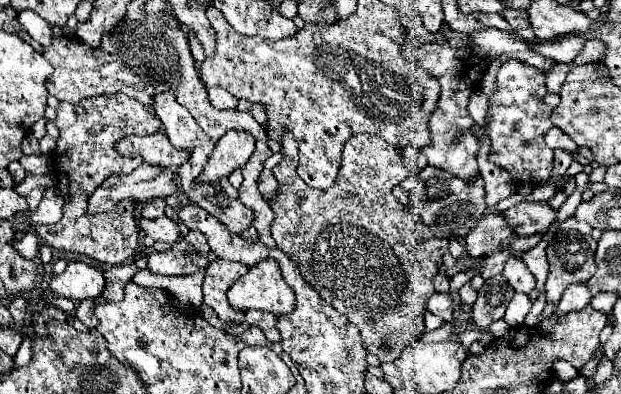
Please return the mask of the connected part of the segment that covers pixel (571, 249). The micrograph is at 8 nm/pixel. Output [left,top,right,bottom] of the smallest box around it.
[547,230,597,304]

